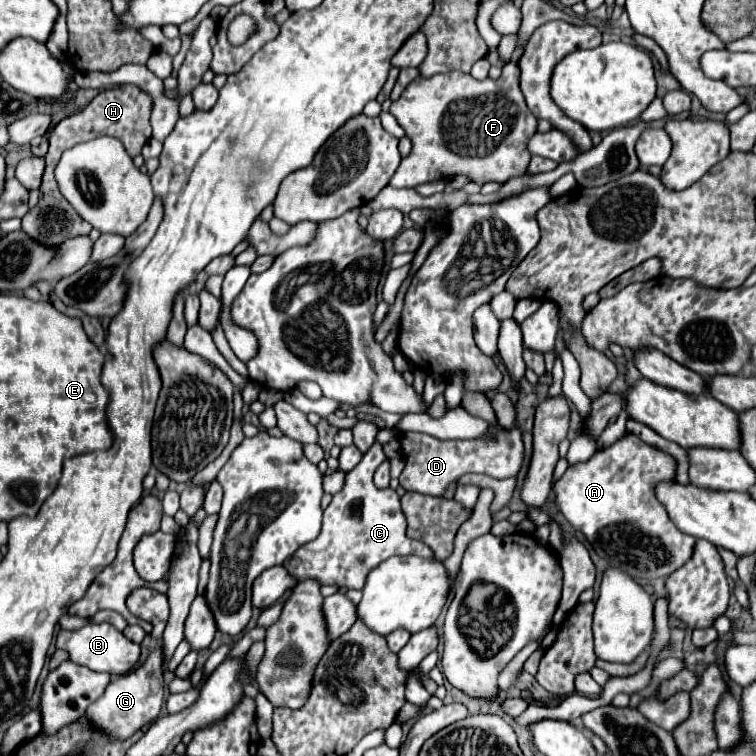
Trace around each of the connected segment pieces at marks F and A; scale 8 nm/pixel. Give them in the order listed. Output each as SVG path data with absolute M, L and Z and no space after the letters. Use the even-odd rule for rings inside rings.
M506 63L502 67L502 75L494 79L478 81L468 73L450 71L434 77L416 77L400 95L398 101L392 103L390 113L404 127L406 137L412 141L412 153L402 159L398 171L394 173L390 185L392 187L416 187L436 179L452 179L454 175L466 175L472 183L484 185L490 181L504 183L510 177L526 175L530 163L530 151L526 149L528 139L536 133L538 119L526 107L522 99L522 91L518 87L518 65Z
M628 433L612 447L596 451L586 463L576 463L566 469L566 473L554 483L556 507L574 529L586 535L586 539L594 545L594 551L604 561L626 571L634 579L652 581L680 569L692 557L696 545L694 537L678 531L678 527L670 523L666 509L658 503L658 499L654 499L654 483L658 483L658 479L674 479L674 459L662 451L646 447L646 443L642 443L636 435Z

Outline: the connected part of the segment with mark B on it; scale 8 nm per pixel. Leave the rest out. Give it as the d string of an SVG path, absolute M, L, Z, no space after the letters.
M88 623L78 631L60 631L56 639L56 647L68 651L72 663L84 665L92 671L106 671L110 675L124 675L132 671L132 667L138 663L138 657L140 657L140 645L126 639L110 623L100 623L100 625Z

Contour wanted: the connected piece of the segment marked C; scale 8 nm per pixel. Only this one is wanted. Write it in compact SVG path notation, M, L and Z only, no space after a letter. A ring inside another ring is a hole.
M376 441L364 453L364 457L358 463L358 467L354 467L350 473L346 473L342 491L338 491L332 497L330 505L324 511L320 535L314 541L302 545L294 555L290 555L286 559L286 569L298 581L318 579L322 585L340 585L340 587L346 587L346 589L362 589L364 583L366 583L368 571L378 567L388 557L394 557L394 555L416 555L416 557L424 557L424 559L434 557L432 551L424 543L418 543L418 541L406 537L406 519L404 519L404 513L400 509L400 497L396 495L396 491L392 491L390 487L378 489L372 483L372 475L374 475L376 467L382 463L382 459L386 459L386 455L382 453L382 445Z

